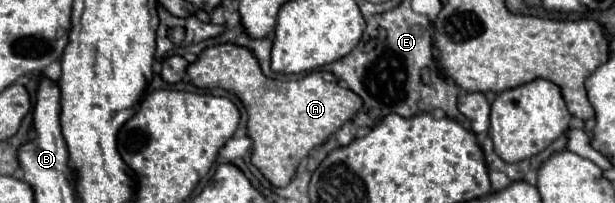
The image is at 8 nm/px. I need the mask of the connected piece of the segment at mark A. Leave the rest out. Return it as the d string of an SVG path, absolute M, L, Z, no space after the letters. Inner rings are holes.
M217 44L203 50L197 62L189 64L187 74L199 88L225 88L247 108L249 138L253 140L251 162L273 186L287 186L299 162L351 120L363 106L363 100L349 88L343 88L335 74L327 70L311 72L299 80L273 80L261 72L259 60L249 48L235 44Z

